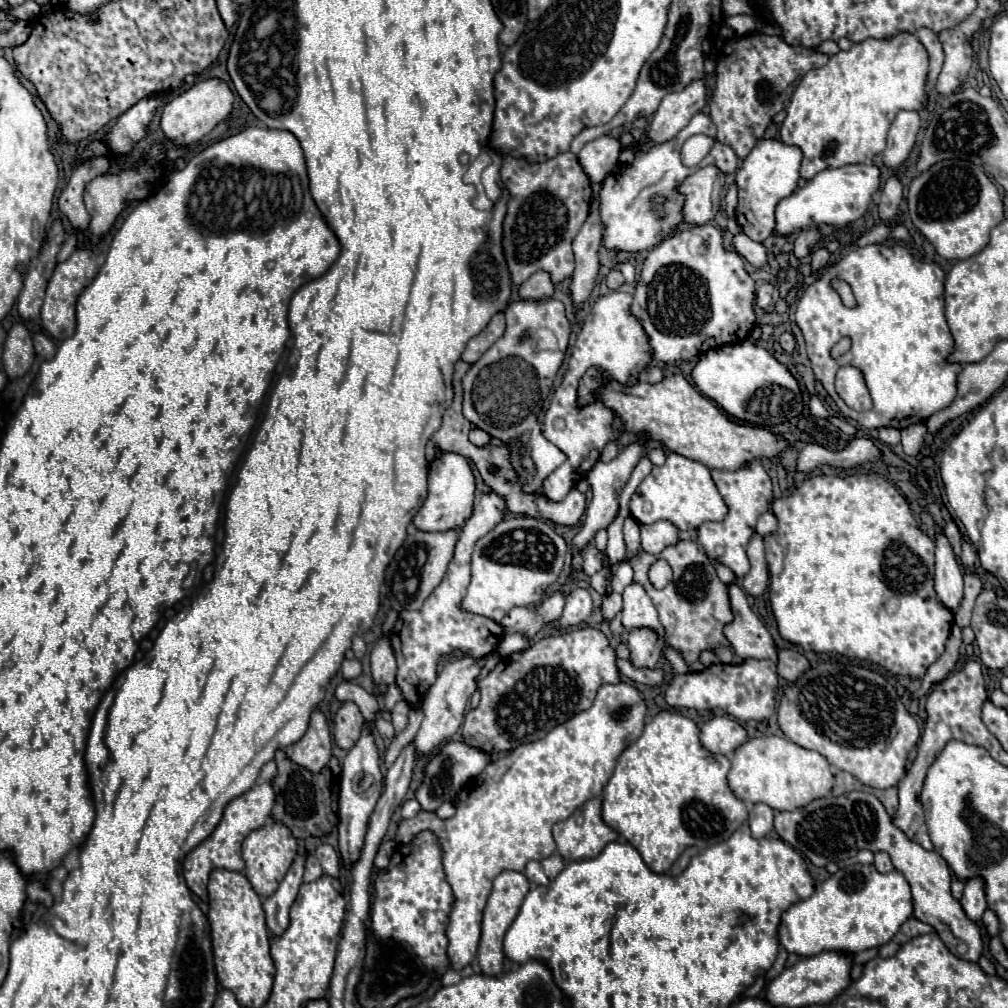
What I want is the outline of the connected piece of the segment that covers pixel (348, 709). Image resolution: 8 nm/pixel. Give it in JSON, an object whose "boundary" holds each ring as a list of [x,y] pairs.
{"boundary":[[[342,703],[336,711],[334,719],[334,741],[340,749],[352,749],[354,743],[360,739],[364,727],[364,719],[360,709],[354,703]]]}

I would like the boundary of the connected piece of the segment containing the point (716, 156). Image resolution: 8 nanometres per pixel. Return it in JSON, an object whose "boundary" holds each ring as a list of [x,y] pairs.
{"boundary":[[[714,143],[714,147],[710,149],[710,153],[706,155],[706,159],[698,165],[698,167],[706,167],[710,163],[714,163],[720,171],[724,173],[734,173],[736,171],[736,153],[728,147],[728,145],[722,145],[722,143]]]}

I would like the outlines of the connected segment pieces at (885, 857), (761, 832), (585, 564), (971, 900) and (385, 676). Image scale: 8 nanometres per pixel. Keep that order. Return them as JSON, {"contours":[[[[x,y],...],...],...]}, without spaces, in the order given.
{"contours":[[[[884,851],[874,853],[874,867],[876,867],[880,873],[890,873],[890,871],[894,871],[894,865],[892,865],[892,861],[890,861],[890,855],[884,853]]],[[[756,803],[754,807],[752,807],[754,811],[750,813],[750,831],[752,831],[752,835],[756,837],[756,839],[760,839],[760,837],[766,837],[770,831],[772,831],[772,817],[774,817],[774,811],[768,807],[768,805],[764,805],[764,803]]],[[[586,547],[586,549],[582,551],[582,571],[584,571],[588,577],[592,577],[594,573],[598,573],[598,571],[604,567],[602,557],[604,557],[604,553],[602,553],[600,549],[596,549],[596,547]]],[[[970,879],[966,881],[966,889],[964,895],[960,899],[960,905],[964,909],[964,913],[968,915],[968,919],[972,921],[980,921],[984,911],[986,911],[986,897],[984,897],[984,881],[982,879]]],[[[388,637],[376,639],[370,653],[370,673],[374,683],[394,683],[396,679],[396,657]]]]}

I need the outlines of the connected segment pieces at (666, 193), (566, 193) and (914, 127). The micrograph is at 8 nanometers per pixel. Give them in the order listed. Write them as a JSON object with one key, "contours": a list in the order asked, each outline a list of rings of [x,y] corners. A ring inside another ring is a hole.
{"contours":[[[[696,113],[688,127],[684,127],[674,139],[668,143],[652,145],[646,153],[636,157],[636,143],[622,149],[618,165],[614,171],[602,181],[600,189],[600,221],[604,225],[602,245],[608,251],[624,251],[636,253],[644,249],[652,249],[658,243],[658,235],[664,229],[664,237],[672,235],[676,227],[683,222],[683,204],[685,196],[678,192],[678,185],[694,173],[692,167],[684,167],[680,163],[680,147],[694,133],[704,133],[708,137],[716,137],[716,125],[710,121],[706,113]],[[654,197],[666,197],[664,207],[654,205]]],[[[560,153],[544,163],[504,157],[502,183],[510,191],[508,211],[504,217],[502,249],[512,283],[522,285],[532,273],[546,271],[554,285],[560,285],[574,271],[572,239],[588,217],[592,189],[574,153]]],[[[900,111],[888,131],[888,145],[882,153],[882,163],[898,171],[904,167],[920,129],[920,117],[916,111]]]]}

